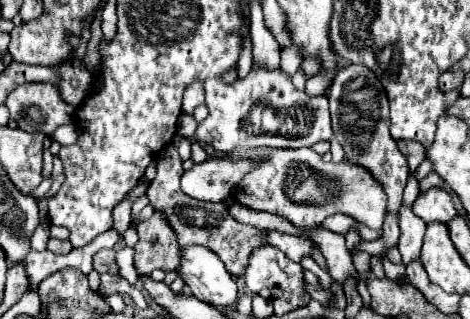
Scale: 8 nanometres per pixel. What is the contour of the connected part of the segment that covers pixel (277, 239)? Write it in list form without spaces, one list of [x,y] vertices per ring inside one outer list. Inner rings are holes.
[[[269,230],[267,232],[267,244],[279,248],[287,258],[299,262],[303,256],[311,254],[313,240],[309,240],[305,236],[289,236],[289,234],[283,234],[277,230]]]

